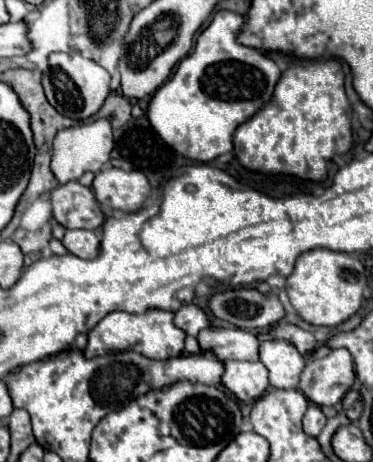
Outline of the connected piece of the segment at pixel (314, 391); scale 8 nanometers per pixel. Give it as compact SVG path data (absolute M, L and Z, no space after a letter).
M334 349L322 359L306 363L300 391L316 405L336 405L354 385L354 363L348 349Z

